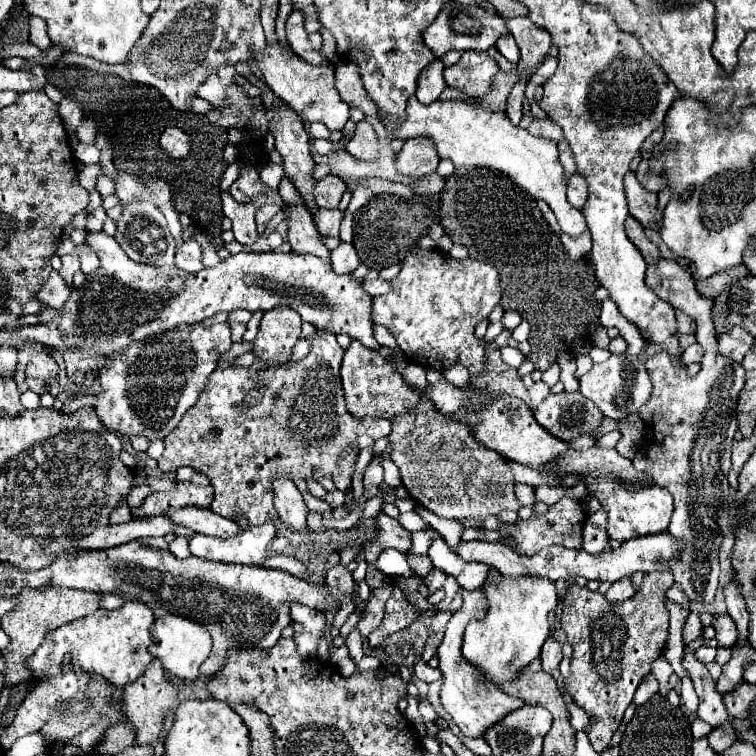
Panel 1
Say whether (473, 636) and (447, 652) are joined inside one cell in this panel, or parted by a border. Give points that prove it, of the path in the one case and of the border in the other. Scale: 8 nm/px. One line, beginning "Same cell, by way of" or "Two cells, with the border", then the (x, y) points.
Two cells, with the border (487, 599), (487, 613), (483, 619), (473, 620), (468, 623), (464, 631), (462, 645), (463, 656), (479, 671), (481, 678)

